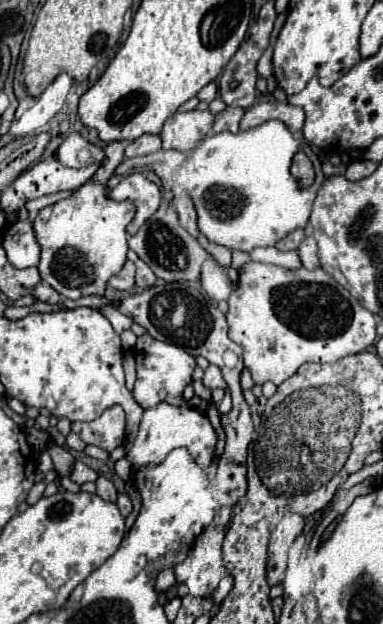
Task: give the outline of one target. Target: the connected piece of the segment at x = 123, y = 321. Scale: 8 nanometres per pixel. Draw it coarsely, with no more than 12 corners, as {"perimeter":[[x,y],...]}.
{"perimeter":[[115,304],[101,312],[117,334],[133,324],[129,316],[115,310]]}

